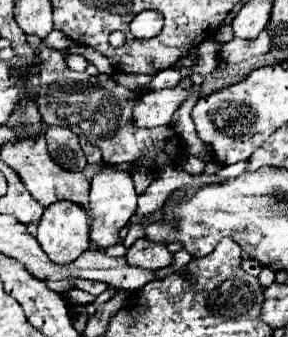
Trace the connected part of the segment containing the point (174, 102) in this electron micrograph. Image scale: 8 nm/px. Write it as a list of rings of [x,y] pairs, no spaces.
[[[181,83],[171,89],[147,91],[133,109],[133,115],[135,115],[133,121],[139,127],[169,125],[173,119],[173,113],[181,107],[181,103],[195,93],[199,93],[197,85],[191,85],[189,89],[185,89]]]

